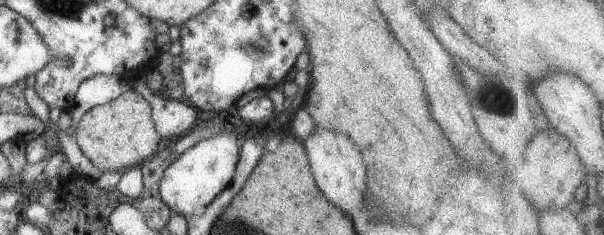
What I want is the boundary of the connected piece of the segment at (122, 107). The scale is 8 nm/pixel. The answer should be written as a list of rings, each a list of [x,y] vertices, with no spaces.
[[[134,90],[123,92],[116,100],[88,110],[77,123],[78,148],[103,172],[119,172],[139,166],[164,144],[152,120],[150,103]]]

